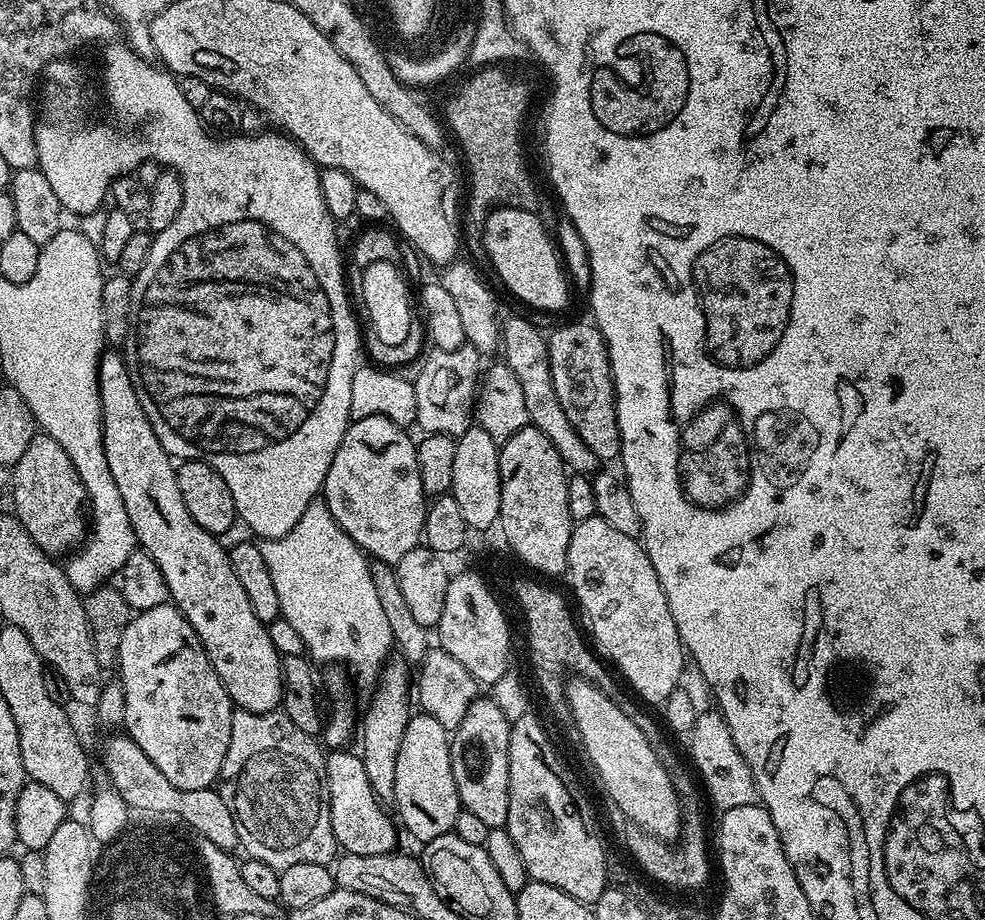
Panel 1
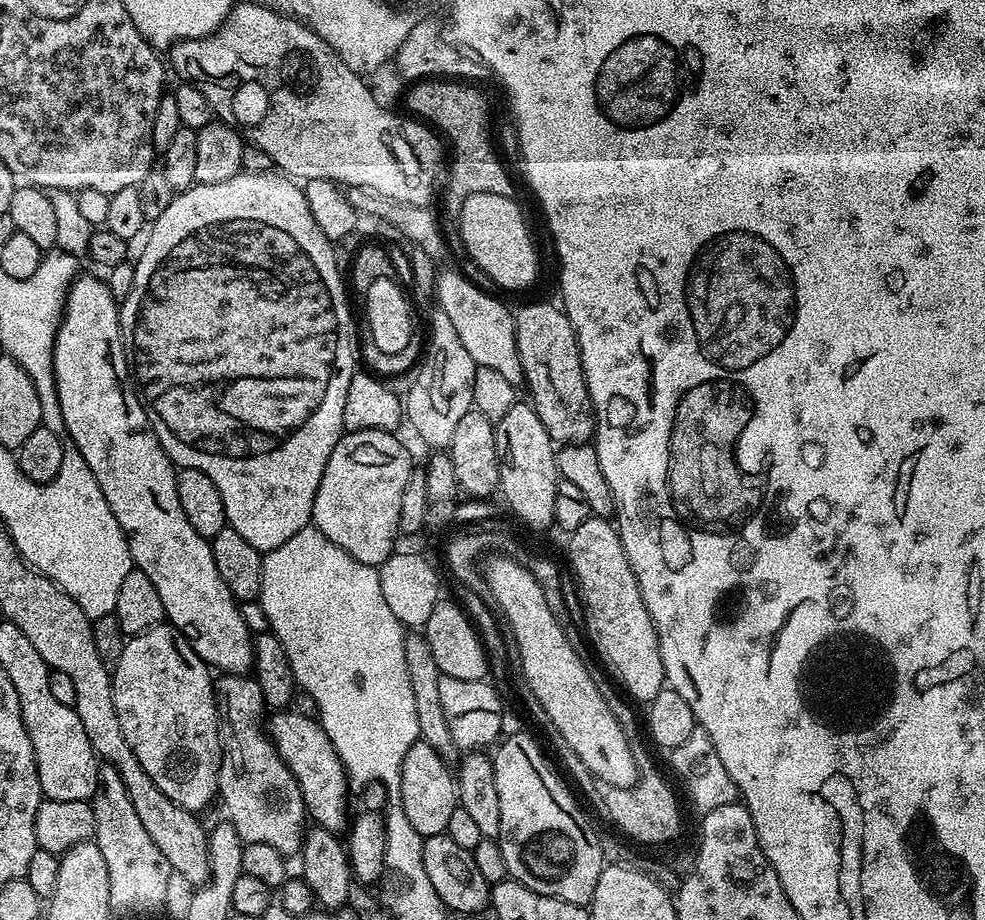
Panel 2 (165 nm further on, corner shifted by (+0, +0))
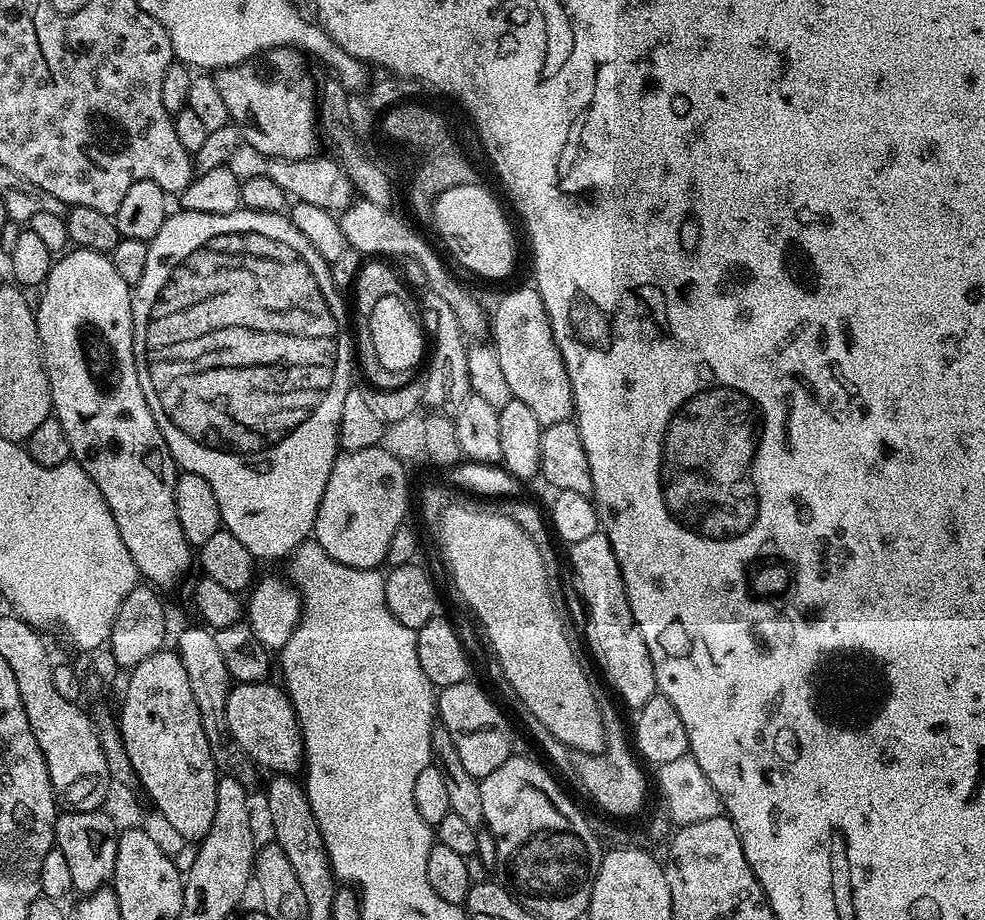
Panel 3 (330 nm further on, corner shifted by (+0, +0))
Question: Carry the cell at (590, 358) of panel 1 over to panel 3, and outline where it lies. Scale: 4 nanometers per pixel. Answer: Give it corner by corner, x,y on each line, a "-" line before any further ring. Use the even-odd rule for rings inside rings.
535,286
510,289
497,302
496,309
491,309
490,343
498,354
498,362
512,391
512,399
523,402
534,413
534,418
538,418
541,428
573,419
576,407
570,374
566,374
562,354
554,342
546,306

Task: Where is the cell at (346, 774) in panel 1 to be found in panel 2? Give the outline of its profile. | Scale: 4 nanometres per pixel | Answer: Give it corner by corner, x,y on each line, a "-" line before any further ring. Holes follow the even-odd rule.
273,711
266,720
267,735
270,737
272,745
275,746
276,753
292,771
298,786
302,790
304,811
310,817
311,823
315,827
324,828
326,831
335,834
343,833
350,824
348,776
344,773
342,762
319,719
292,711

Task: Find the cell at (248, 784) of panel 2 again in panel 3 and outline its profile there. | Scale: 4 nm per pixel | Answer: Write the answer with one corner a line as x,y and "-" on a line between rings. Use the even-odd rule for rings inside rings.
199,627
182,629
174,644
174,650
182,658
182,666
186,666
190,690
194,693
194,702
198,702
202,730
206,730
212,756
216,761
224,762
231,758
232,752
234,753
234,745
228,735
228,723
224,720
224,703
234,681
226,670
226,662
222,662
222,654
218,654
215,635
207,627

